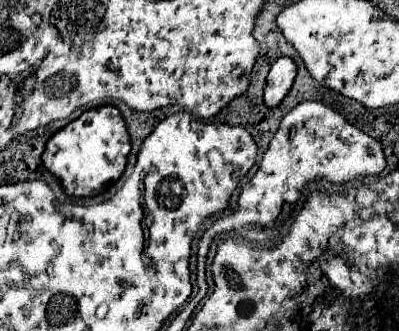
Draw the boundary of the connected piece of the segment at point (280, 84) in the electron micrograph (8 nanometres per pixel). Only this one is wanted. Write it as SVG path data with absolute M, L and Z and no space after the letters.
M279 57L269 75L267 75L267 85L265 85L265 105L267 107L277 107L283 97L289 93L293 81L295 81L295 75L297 75L297 65L291 57Z

